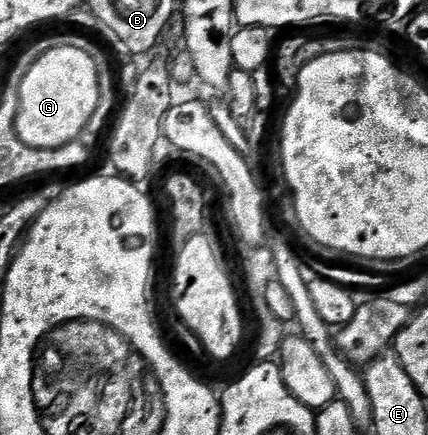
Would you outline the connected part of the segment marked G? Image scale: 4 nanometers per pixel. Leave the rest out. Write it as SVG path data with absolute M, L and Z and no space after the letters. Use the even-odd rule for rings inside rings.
M64 46L56 50L48 50L44 58L36 62L28 70L28 74L18 84L18 117L16 118L16 130L18 137L28 146L33 148L59 148L65 144L79 139L82 131L97 117L96 102L100 98L100 86L96 78L96 65L92 58L84 54L84 50Z

